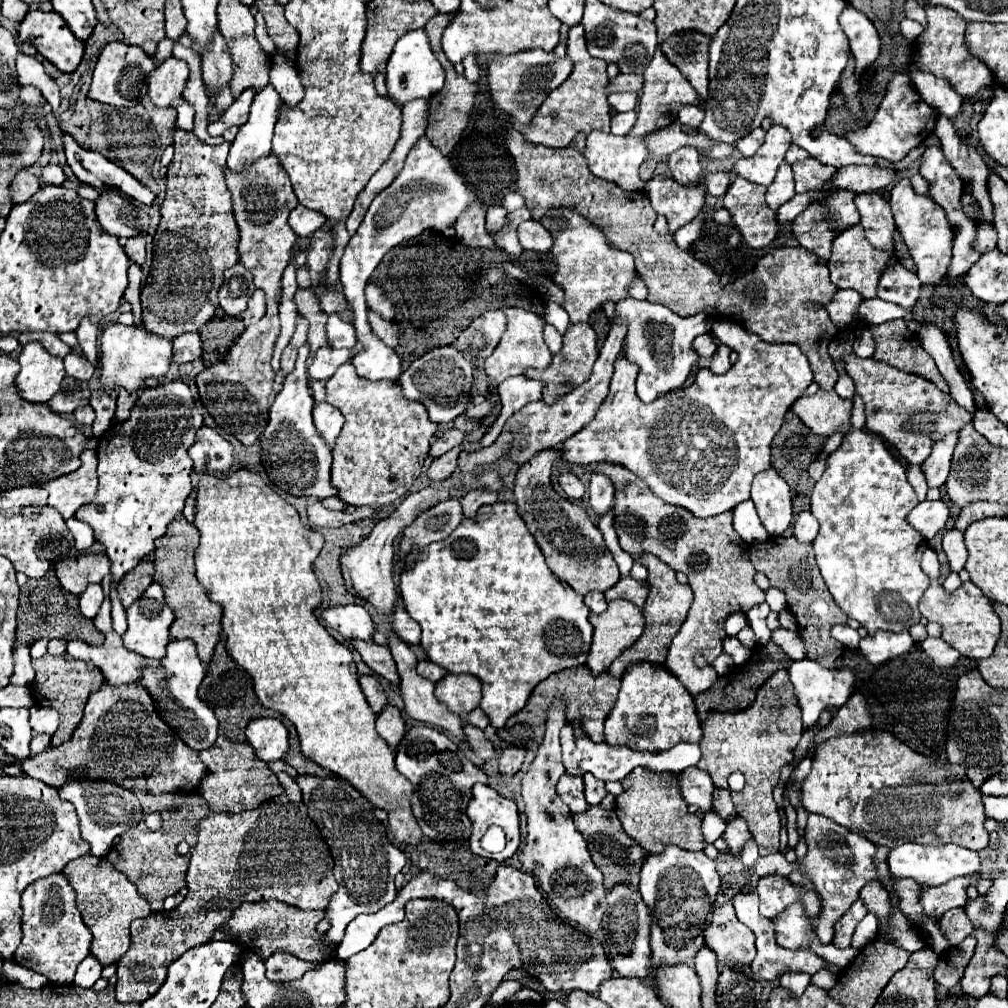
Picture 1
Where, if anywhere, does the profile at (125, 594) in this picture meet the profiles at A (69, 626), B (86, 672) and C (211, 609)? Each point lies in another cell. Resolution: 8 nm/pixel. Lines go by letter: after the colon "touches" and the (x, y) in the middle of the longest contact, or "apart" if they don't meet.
A: apart
B: apart
C: touches (153, 569)

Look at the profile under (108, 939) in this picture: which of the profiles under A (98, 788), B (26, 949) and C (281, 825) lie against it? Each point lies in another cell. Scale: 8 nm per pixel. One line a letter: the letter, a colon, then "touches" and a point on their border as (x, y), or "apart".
A: touches (96, 856)
B: touches (79, 911)
C: touches (130, 934)

